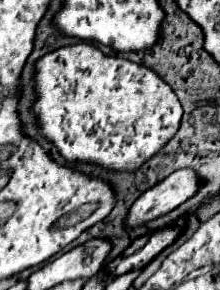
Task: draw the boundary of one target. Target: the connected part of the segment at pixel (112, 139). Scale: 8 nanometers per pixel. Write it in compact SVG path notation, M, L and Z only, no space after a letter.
M91 43L61 47L41 57L37 63L37 95L33 111L37 117L45 117L45 120L38 119L40 129L57 145L61 155L71 163L99 163L111 171L135 171L141 167L175 135L183 115L173 89L163 83L155 71L127 59L103 55Z

